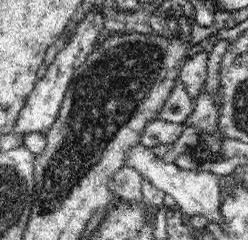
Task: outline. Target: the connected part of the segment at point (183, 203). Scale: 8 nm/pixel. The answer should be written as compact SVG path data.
M141 143L132 146L126 152L124 165L132 167L142 175L142 178L148 179L157 189L163 190L164 194L170 195L181 207L180 213L186 212L190 217L196 214L206 216L209 222L220 224L222 222L222 213L220 213L220 192L219 175L207 171L196 172L180 168L174 162L166 163L162 158L157 157L152 149L142 146Z

